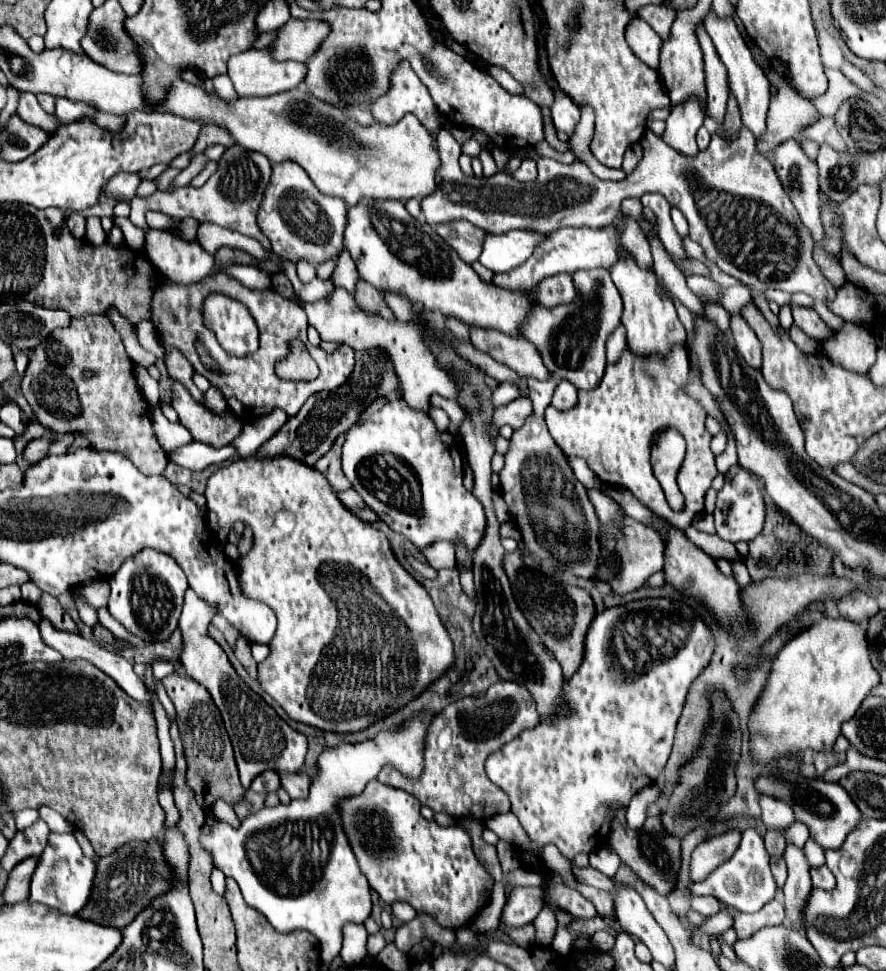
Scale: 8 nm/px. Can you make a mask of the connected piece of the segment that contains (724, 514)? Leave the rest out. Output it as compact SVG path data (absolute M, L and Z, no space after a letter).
M733 466L729 468L729 472L725 474L725 482L723 488L717 494L717 506L715 506L715 528L717 534L727 540L727 542L749 542L753 540L757 534L761 534L763 524L765 524L765 498L763 498L763 478L741 468L741 466Z

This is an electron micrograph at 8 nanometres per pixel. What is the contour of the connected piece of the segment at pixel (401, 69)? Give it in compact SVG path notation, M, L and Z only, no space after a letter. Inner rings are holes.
M409 62L397 64L397 68L391 72L389 90L375 102L369 102L367 108L379 124L397 122L405 112L413 112L431 132L437 132L441 128L435 118L433 98Z

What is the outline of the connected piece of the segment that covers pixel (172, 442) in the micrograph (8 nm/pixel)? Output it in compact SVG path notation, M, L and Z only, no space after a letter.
M153 408L153 412L151 412L151 426L155 430L159 444L163 446L163 450L167 454L171 454L173 450L193 442L193 436L189 434L189 430L183 428L181 424L171 424L159 408Z

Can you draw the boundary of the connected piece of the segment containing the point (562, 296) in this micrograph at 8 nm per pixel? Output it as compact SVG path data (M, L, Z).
M557 274L539 282L535 294L539 294L539 302L543 302L545 308L551 308L559 304L571 304L573 298L577 298L577 288L571 274Z

